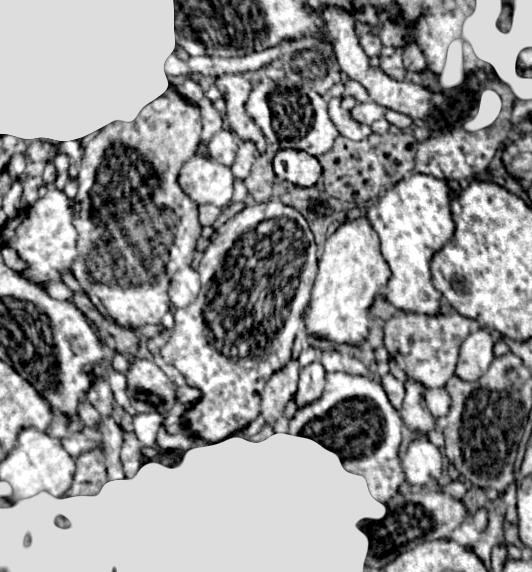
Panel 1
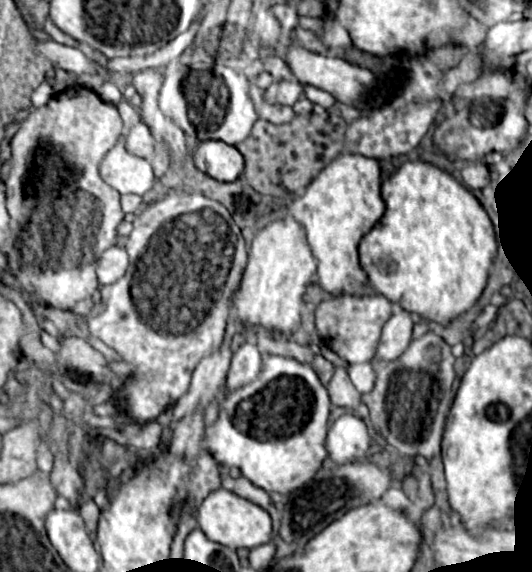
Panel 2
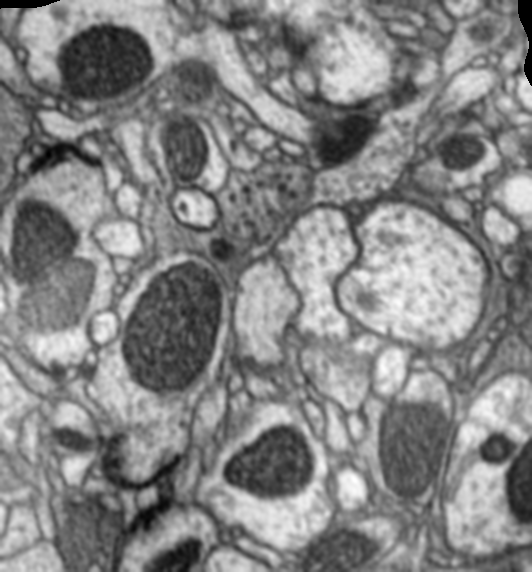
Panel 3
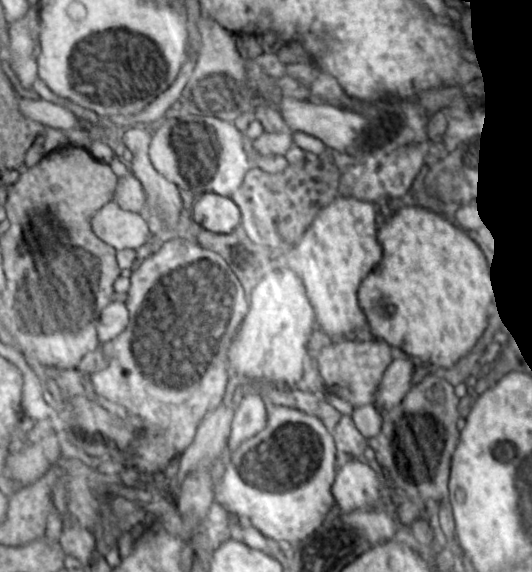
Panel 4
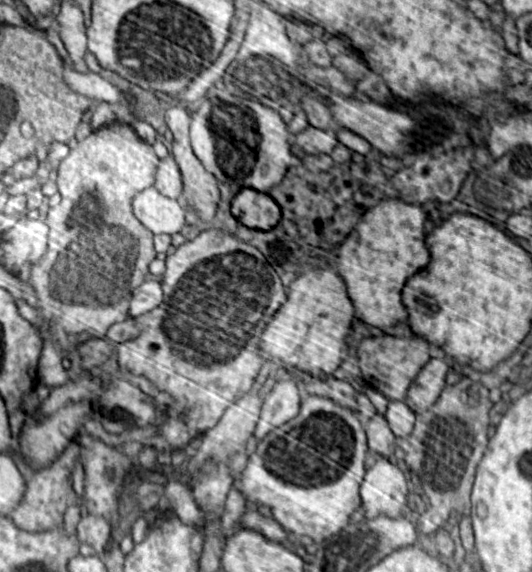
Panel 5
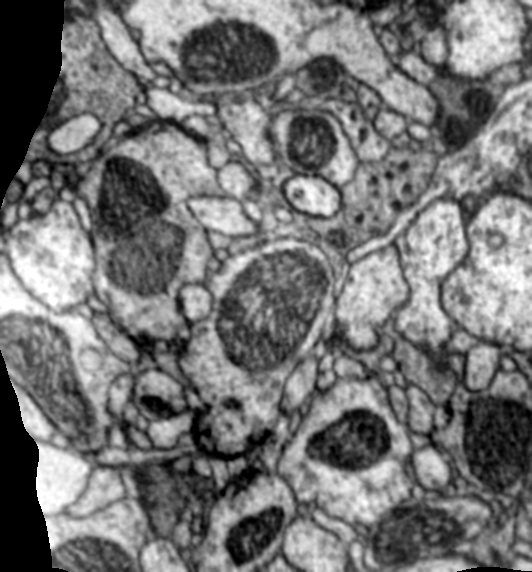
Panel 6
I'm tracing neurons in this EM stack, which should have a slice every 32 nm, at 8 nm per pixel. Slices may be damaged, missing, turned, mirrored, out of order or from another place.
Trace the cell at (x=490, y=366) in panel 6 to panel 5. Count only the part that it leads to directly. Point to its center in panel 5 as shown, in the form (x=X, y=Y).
(x=420, y=396)

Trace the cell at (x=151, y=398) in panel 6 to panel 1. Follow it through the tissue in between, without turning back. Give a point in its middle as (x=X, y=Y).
(x=151, y=392)

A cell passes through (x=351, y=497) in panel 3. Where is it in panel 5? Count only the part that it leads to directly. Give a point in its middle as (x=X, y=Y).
(x=385, y=491)

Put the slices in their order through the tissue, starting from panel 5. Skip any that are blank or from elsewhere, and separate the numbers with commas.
5, 4, 2, 1, 3, 6

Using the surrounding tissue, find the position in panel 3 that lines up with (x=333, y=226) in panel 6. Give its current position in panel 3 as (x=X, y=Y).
(x=214, y=235)

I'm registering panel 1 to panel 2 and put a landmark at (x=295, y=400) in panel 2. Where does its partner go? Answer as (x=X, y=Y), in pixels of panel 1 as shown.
(x=365, y=421)

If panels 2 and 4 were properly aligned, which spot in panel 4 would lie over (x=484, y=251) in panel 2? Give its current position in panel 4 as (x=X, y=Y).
(x=482, y=290)

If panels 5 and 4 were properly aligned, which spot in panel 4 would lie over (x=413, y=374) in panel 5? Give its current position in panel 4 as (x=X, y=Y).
(x=376, y=377)

